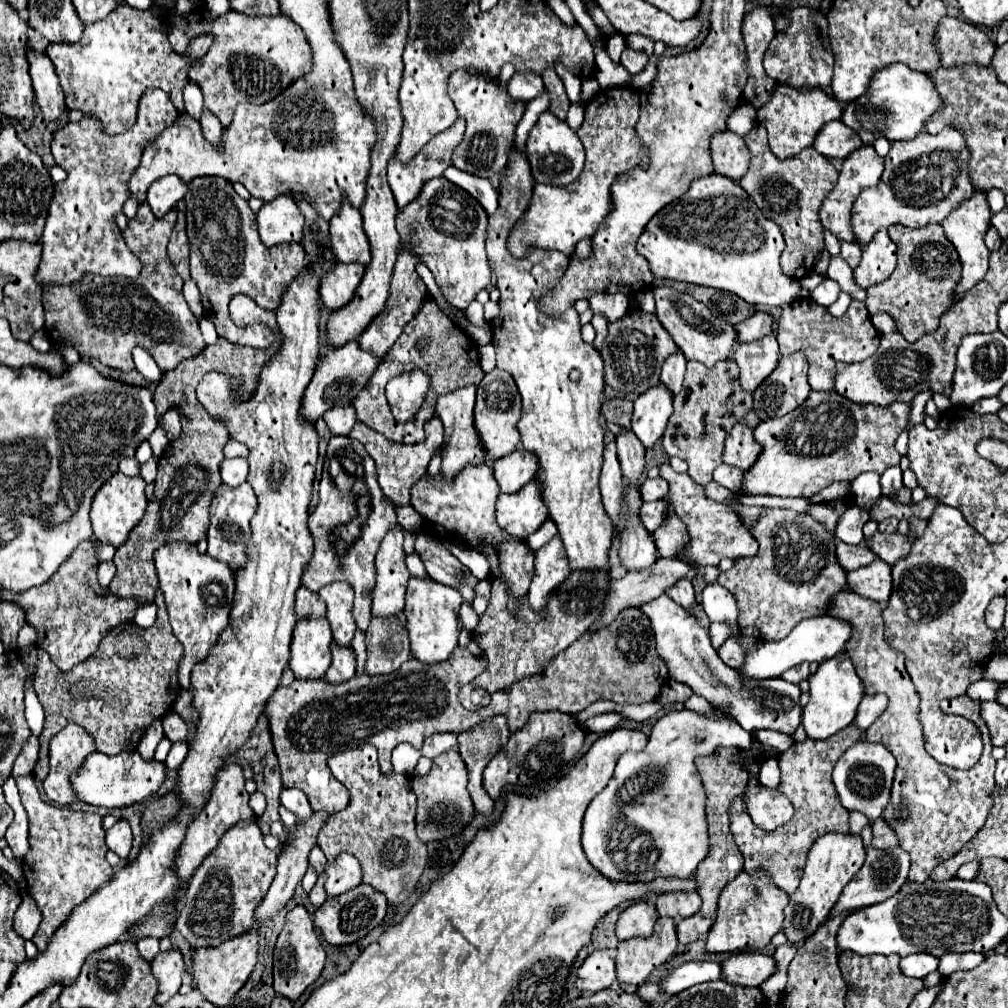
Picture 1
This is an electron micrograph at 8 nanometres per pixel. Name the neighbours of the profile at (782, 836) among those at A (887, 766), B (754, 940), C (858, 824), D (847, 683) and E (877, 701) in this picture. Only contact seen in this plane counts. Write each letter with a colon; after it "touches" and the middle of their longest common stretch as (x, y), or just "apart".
A: touches (832, 780)
B: touches (769, 876)
C: touches (848, 822)
D: touches (831, 735)
E: touches (858, 727)

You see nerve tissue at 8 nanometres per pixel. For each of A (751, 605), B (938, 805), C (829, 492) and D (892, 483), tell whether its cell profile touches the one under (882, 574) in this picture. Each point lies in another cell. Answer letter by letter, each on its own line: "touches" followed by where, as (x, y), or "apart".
A: touches (846, 579)
B: touches (865, 597)
C: apart
D: apart

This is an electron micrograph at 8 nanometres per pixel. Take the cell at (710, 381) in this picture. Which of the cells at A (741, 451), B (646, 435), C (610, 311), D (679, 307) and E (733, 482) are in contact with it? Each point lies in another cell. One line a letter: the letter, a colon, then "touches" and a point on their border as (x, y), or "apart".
A: touches (726, 438)
B: touches (669, 417)
C: apart
D: touches (706, 364)
E: touches (714, 470)

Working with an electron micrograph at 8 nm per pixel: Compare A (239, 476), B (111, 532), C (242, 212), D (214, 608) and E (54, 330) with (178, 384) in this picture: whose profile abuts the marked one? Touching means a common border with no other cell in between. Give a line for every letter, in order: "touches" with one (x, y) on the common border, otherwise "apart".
A: touches (220, 472)
B: touches (134, 526)
C: touches (274, 338)
D: touches (166, 544)
E: touches (185, 358)

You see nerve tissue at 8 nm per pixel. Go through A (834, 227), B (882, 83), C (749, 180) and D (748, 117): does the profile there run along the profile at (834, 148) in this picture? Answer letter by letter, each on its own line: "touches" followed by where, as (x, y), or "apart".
A: touches (851, 152)
B: touches (852, 130)
C: touches (821, 154)
D: apart

